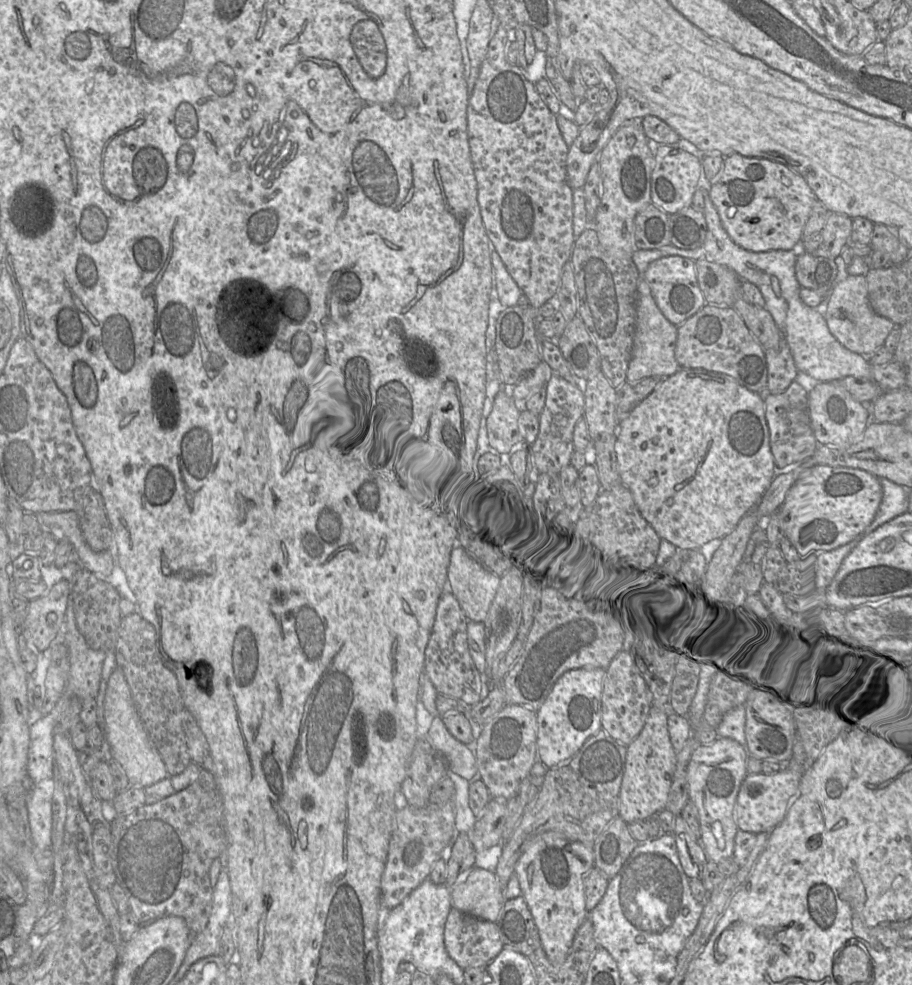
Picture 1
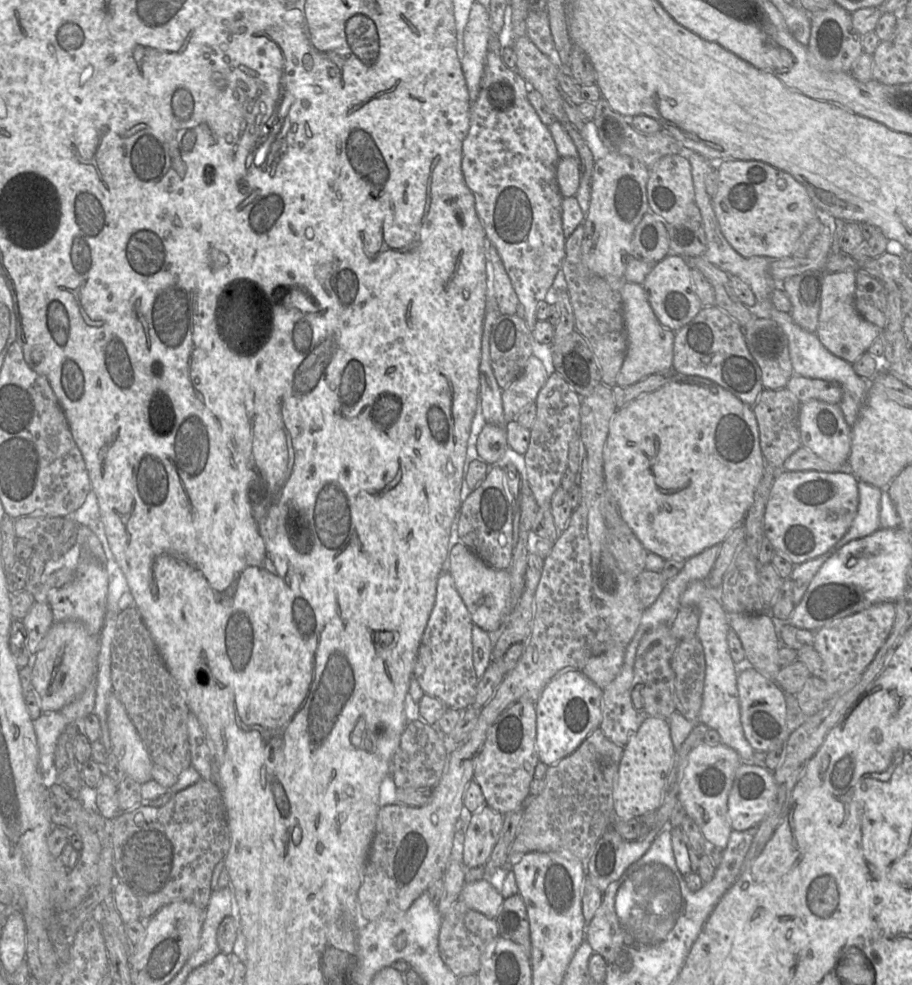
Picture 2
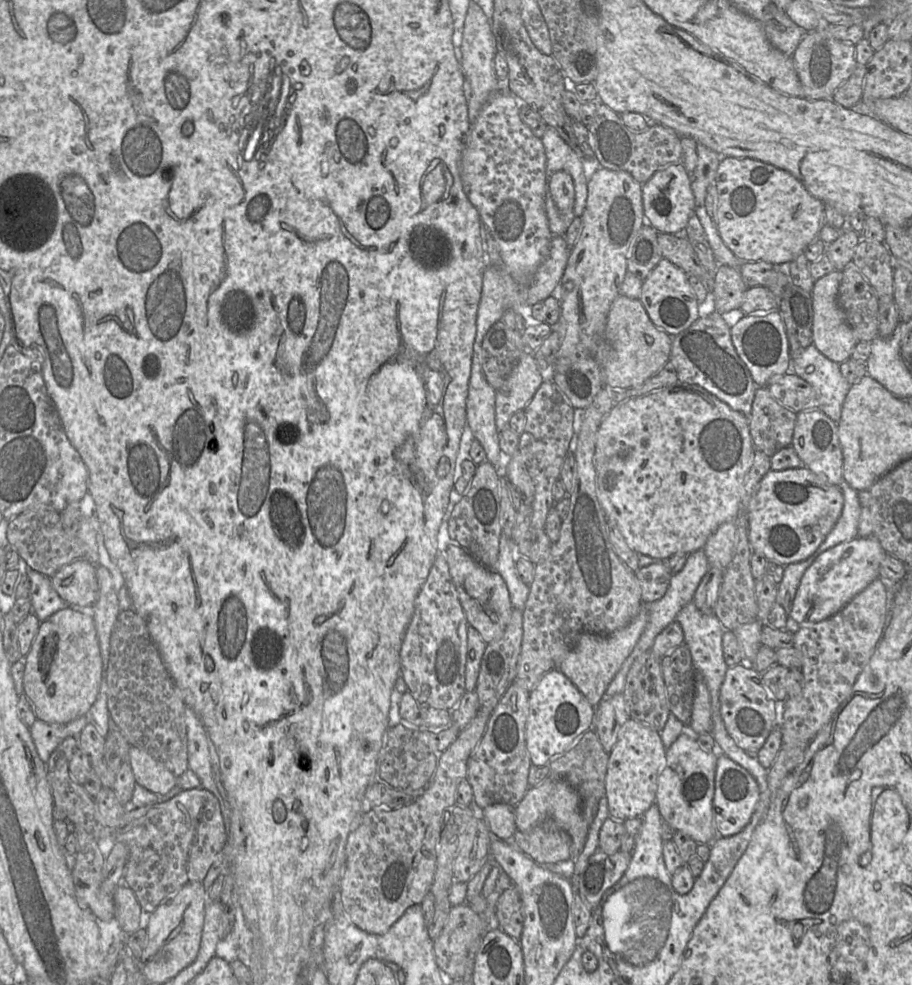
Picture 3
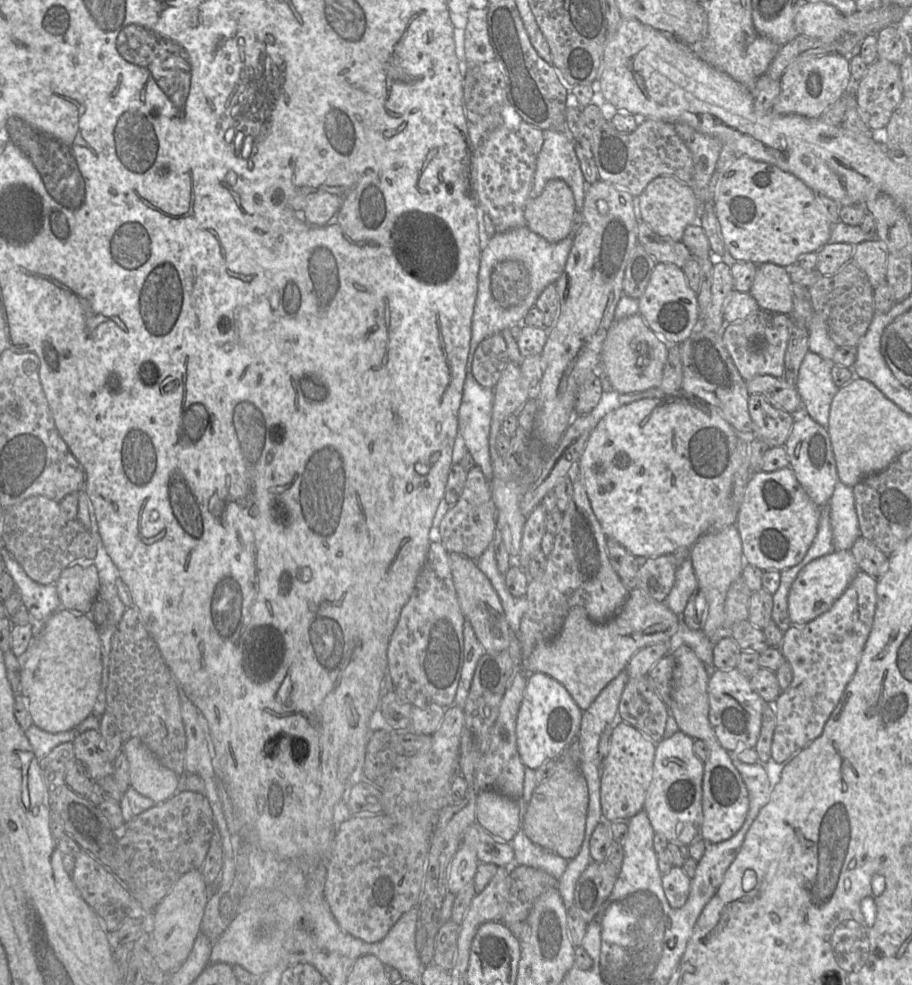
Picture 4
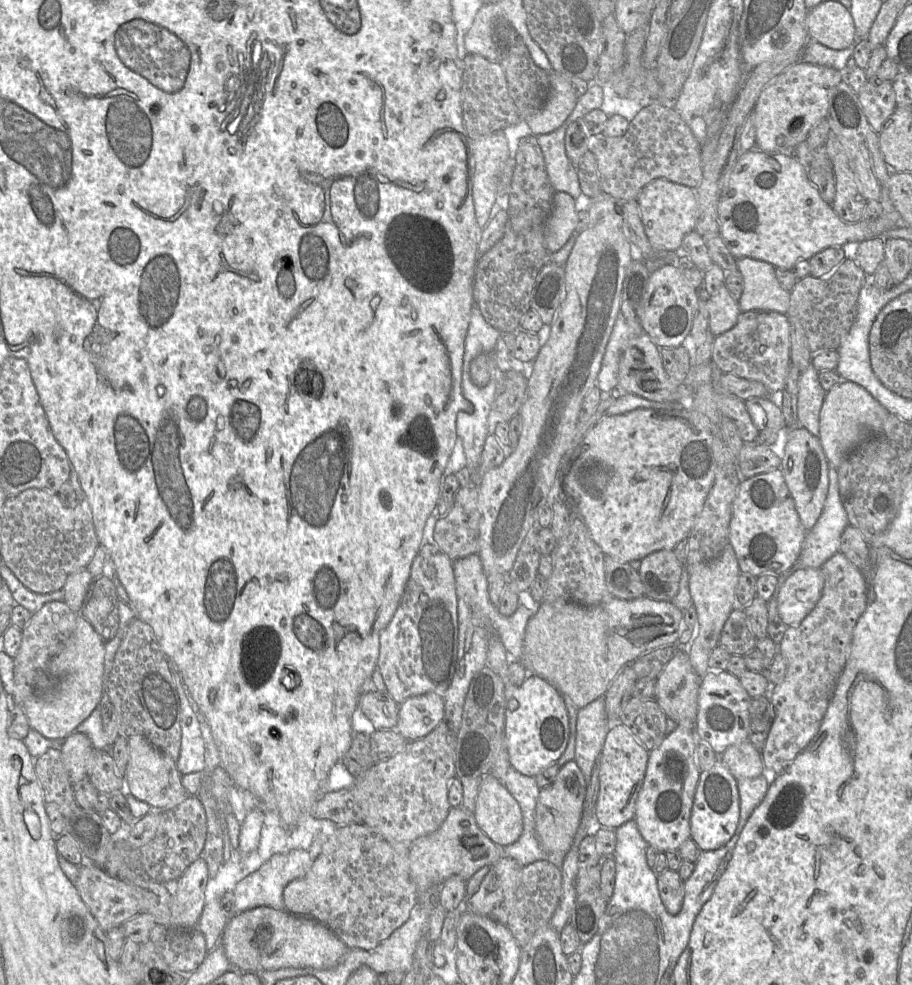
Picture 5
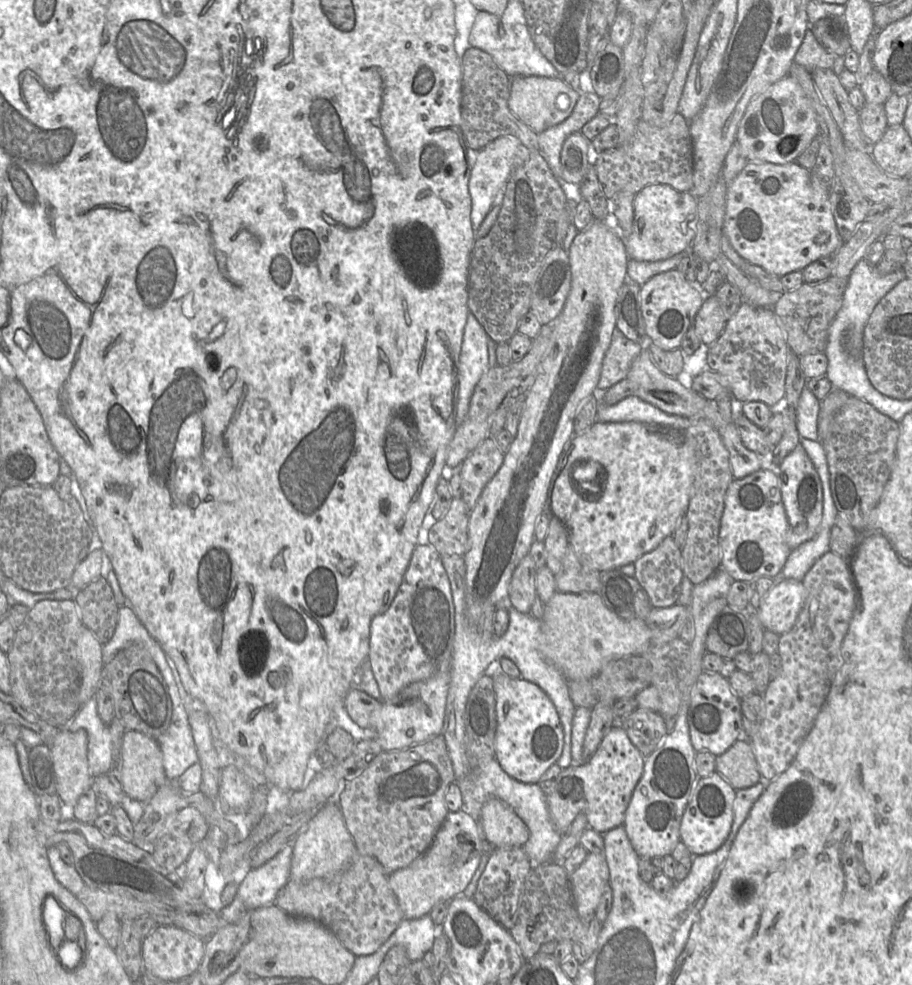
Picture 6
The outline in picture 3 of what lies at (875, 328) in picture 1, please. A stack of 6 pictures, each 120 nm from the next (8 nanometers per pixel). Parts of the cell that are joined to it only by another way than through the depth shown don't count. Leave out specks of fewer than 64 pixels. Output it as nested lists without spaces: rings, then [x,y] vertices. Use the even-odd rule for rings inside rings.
[[[833,271],[830,274],[815,280],[812,290],[813,344],[826,358],[838,364],[850,360],[856,345],[859,343],[837,302],[838,289],[842,277],[842,271]]]

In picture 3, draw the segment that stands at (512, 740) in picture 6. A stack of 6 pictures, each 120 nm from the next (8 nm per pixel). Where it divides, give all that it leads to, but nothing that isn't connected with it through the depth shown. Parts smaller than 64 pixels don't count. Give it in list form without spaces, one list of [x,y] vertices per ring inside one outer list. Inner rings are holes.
[[[457,544],[447,545],[444,555],[468,625],[477,630],[486,644],[500,639],[512,610],[505,581],[494,569],[484,567]],[[560,670],[547,672],[529,692],[525,743],[531,763],[540,767],[565,753],[579,735],[594,727],[595,710]]]

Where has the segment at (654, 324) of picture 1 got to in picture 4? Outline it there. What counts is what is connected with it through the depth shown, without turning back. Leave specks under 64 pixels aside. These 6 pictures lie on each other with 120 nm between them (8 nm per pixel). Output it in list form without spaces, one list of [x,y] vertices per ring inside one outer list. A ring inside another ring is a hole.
[[[635,314],[612,321],[602,345],[600,365],[618,393],[643,392],[660,385],[670,345],[673,344],[665,342],[648,327],[640,314]]]

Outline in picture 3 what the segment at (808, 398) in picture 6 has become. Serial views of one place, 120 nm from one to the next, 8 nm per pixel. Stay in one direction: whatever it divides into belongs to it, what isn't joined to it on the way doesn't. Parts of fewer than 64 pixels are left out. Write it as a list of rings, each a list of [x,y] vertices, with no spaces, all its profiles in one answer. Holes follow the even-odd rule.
[[[812,343],[800,354],[793,355],[790,371],[816,390],[818,409],[838,424],[844,400],[851,388],[840,372],[840,364],[826,358]]]

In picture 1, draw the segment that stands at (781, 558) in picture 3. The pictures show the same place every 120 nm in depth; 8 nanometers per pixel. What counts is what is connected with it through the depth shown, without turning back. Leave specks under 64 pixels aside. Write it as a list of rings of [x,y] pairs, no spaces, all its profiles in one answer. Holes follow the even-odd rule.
[[[815,465],[788,490],[780,507],[785,536],[800,556],[832,551],[853,541],[872,522],[881,502],[879,479],[866,471]]]

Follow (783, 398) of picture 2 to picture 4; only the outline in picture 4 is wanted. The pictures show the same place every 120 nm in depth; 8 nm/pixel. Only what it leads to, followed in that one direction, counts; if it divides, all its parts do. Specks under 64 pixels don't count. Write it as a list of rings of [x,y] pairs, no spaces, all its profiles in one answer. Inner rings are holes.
[[[759,394],[749,396],[748,409],[753,424],[749,437],[764,441],[770,448],[784,446],[798,415],[772,406]]]

